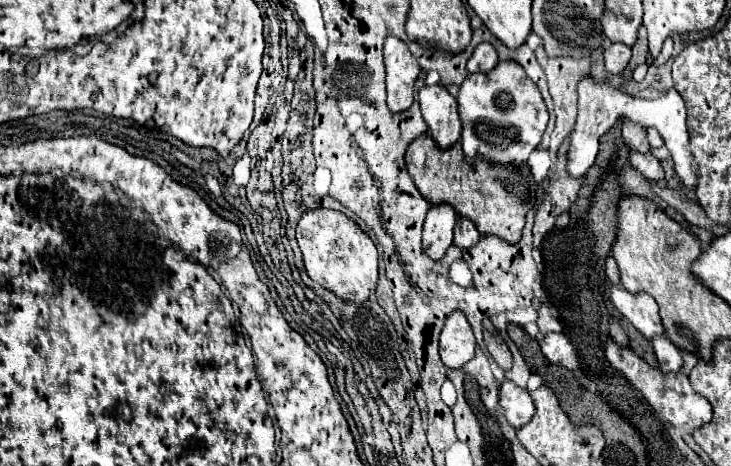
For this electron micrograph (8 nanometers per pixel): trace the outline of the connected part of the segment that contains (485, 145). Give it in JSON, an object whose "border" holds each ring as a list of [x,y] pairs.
{"border":[[[512,60],[498,62],[486,74],[468,74],[460,86],[458,112],[462,120],[460,142],[470,164],[478,154],[494,164],[520,164],[528,160],[548,124],[548,110],[538,88],[526,76],[524,68]]]}

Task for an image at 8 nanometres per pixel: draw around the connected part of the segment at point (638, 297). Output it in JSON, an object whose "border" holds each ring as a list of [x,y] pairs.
{"border":[[[610,288],[610,302],[614,308],[630,320],[630,324],[648,340],[654,336],[664,336],[664,324],[658,314],[658,304],[650,294],[632,294],[624,288]]]}

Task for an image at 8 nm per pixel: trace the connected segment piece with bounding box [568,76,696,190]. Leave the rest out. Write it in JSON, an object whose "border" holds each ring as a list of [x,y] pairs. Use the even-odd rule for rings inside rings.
{"border":[[[592,76],[590,78],[584,78],[580,84],[578,84],[578,120],[576,120],[576,126],[574,126],[574,132],[572,132],[572,142],[570,142],[570,150],[568,150],[568,156],[570,156],[570,162],[568,162],[568,172],[574,176],[574,178],[580,178],[586,174],[586,170],[594,164],[594,158],[598,154],[598,144],[600,144],[600,138],[620,120],[620,118],[630,118],[632,122],[648,128],[648,126],[654,126],[660,136],[664,138],[670,154],[672,154],[672,160],[674,160],[674,166],[676,166],[676,174],[678,178],[690,188],[694,190],[696,188],[696,174],[692,170],[692,164],[690,164],[690,156],[688,156],[688,150],[686,150],[686,108],[684,108],[684,100],[682,96],[670,88],[664,96],[656,98],[656,100],[642,100],[642,98],[630,98],[626,96],[622,90],[616,90],[616,88],[610,88],[610,84],[604,80],[602,84],[594,82]]]}

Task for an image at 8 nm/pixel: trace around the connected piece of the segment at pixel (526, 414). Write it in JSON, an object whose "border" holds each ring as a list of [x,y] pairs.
{"border":[[[504,380],[500,386],[500,406],[506,410],[506,420],[516,430],[534,416],[534,402],[528,390],[516,386],[512,380]]]}

